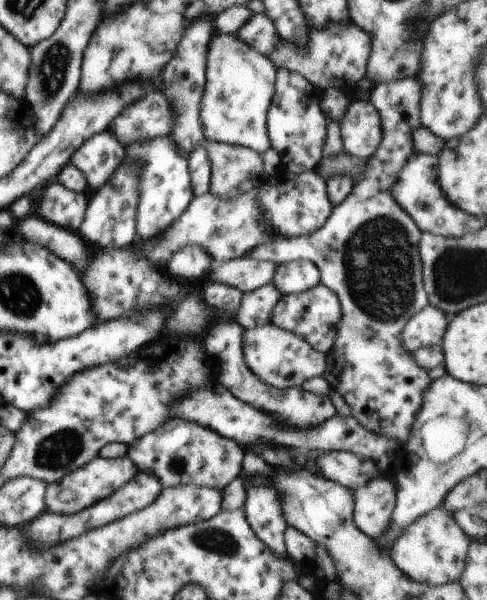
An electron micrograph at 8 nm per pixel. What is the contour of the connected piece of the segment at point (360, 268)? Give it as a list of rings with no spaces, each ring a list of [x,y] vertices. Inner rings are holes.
[[[416,77],[378,83],[369,99],[382,116],[382,142],[370,159],[376,169],[362,172],[362,178],[356,180],[350,194],[344,198],[342,204],[333,208],[326,224],[316,232],[302,237],[274,235],[272,240],[256,246],[250,254],[242,256],[254,261],[276,262],[277,266],[294,260],[310,261],[317,266],[321,274],[321,284],[336,292],[342,308],[342,322],[338,326],[334,346],[326,354],[323,378],[342,396],[350,406],[351,416],[368,432],[398,440],[401,446],[408,440],[412,422],[422,406],[422,392],[431,384],[428,371],[414,362],[412,353],[406,352],[400,338],[408,320],[429,306],[428,294],[423,286],[423,265],[418,248],[422,233],[416,222],[400,208],[400,204],[396,204],[390,192],[394,182],[398,180],[398,172],[406,166],[406,162],[415,152],[412,132],[422,127],[420,98],[422,84]]]

